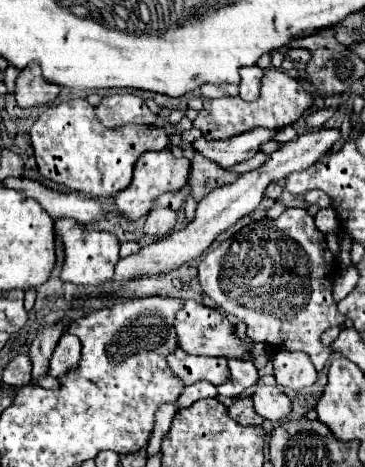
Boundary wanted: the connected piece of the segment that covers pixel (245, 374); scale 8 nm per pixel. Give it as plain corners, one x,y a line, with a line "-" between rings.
228,360
228,368
232,372
230,380
218,386
218,394
222,396
238,396
258,382
258,370
250,360

